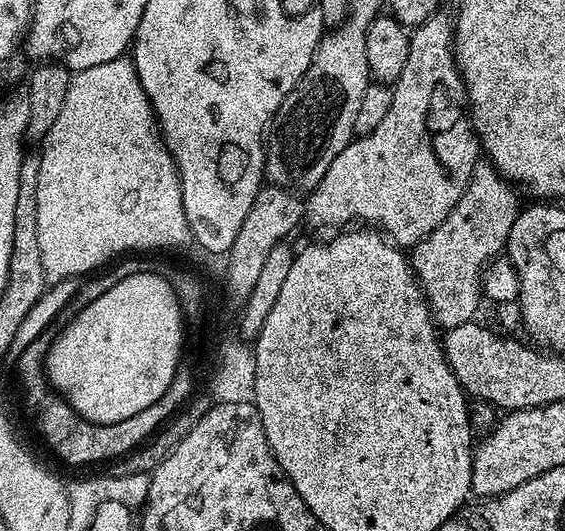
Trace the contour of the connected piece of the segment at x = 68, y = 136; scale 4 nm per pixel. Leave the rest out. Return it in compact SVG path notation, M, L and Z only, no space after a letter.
M120 57L113 61L105 61L105 65L93 65L93 69L72 74L69 93L65 93L65 105L61 105L61 113L57 121L53 121L50 136L41 143L41 171L40 176L37 177L36 209L41 260L46 278L51 281L86 276L95 271L94 267L101 266L106 259L111 259L114 255L119 257L124 253L149 253L145 251L151 251L154 247L179 247L183 242L191 239L191 231L187 228L187 218L183 208L183 190L179 184L179 173L175 170L175 160L171 158L171 152L163 142L155 118L155 110L147 100L145 89L137 77L134 62L130 58Z

